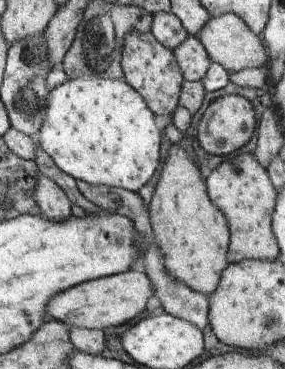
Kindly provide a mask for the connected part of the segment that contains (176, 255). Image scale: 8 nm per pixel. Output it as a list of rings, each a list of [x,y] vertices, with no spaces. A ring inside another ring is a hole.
[[[172,143],[168,149],[168,155],[164,157],[162,169],[159,169],[160,177],[151,195],[149,202],[149,217],[156,237],[156,243],[164,255],[164,265],[168,269],[168,273],[188,285],[190,289],[194,289],[204,295],[209,296],[214,293],[214,289],[220,281],[222,271],[227,266],[227,253],[230,241],[230,230],[227,219],[214,205],[214,201],[210,199],[207,191],[207,182],[202,180],[204,173],[198,165],[194,163],[193,153],[188,153],[180,143]]]

